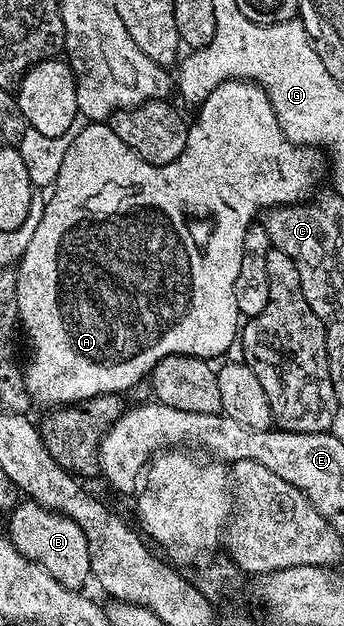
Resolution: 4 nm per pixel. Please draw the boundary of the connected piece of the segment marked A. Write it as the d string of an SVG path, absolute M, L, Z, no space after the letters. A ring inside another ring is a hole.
M226 80L197 109L198 117L189 125L186 149L180 158L167 164L144 162L120 138L116 138L109 123L90 122L74 132L74 140L67 147L64 162L52 191L42 205L42 217L38 219L32 242L24 250L22 259L16 265L16 304L19 307L21 331L26 331L34 357L24 368L27 390L35 401L46 406L69 406L80 400L87 400L99 394L116 392L126 394L129 388L145 381L155 366L169 356L200 356L203 358L225 357L234 341L240 336L240 313L236 306L236 274L240 274L240 258L244 254L244 234L260 214L282 204L297 204L315 195L322 176L327 175L328 160L317 148L304 144L293 144L280 130L276 110L260 85L252 80Z

